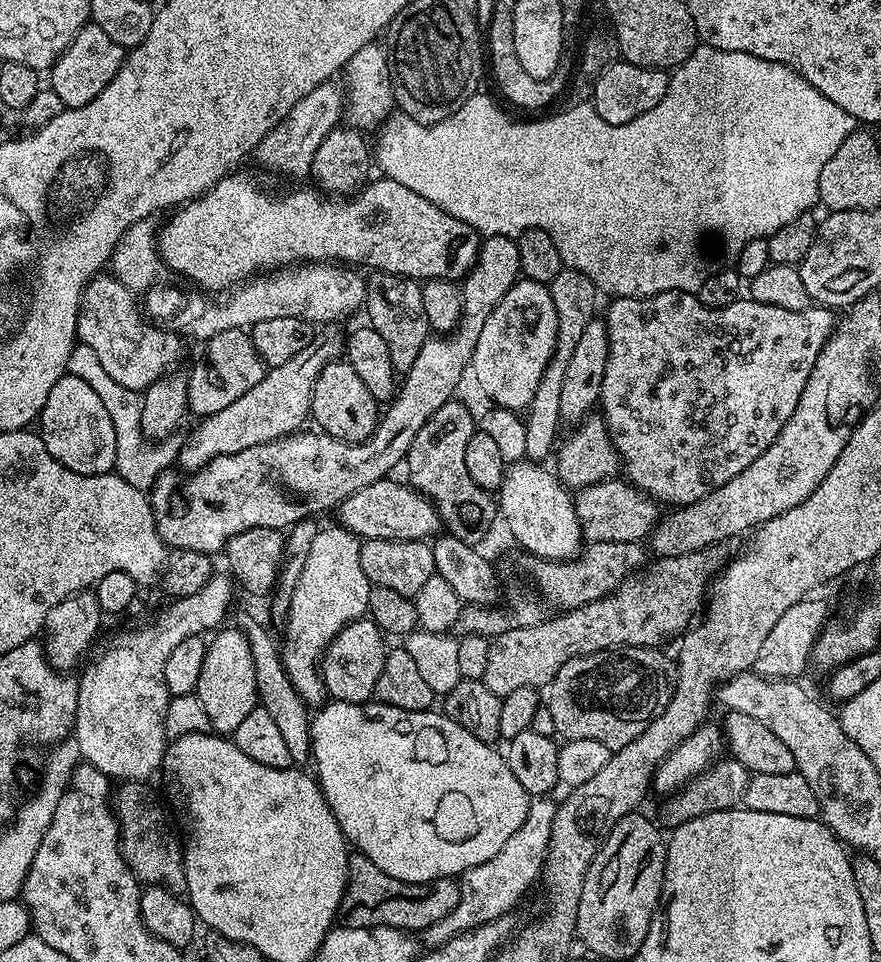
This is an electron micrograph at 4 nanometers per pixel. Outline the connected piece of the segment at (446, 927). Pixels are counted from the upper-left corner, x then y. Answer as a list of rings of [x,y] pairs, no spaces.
[[[536,798],[528,805],[526,822],[510,834],[506,846],[490,858],[490,862],[482,862],[478,866],[468,868],[458,877],[460,893],[458,906],[442,918],[442,922],[434,922],[434,926],[425,928],[422,939],[428,946],[439,946],[458,934],[468,932],[472,928],[482,926],[500,916],[507,916],[513,911],[512,907],[528,892],[532,883],[541,879],[544,870],[544,859],[550,846],[550,830],[554,830],[554,814],[557,801],[552,798]]]

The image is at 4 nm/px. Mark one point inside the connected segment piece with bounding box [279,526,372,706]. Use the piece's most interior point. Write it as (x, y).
(332, 590)

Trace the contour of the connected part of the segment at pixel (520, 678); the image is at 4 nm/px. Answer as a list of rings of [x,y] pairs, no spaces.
[[[727,543],[715,544],[704,549],[703,552],[657,559],[656,569],[653,572],[643,573],[645,574],[644,580],[629,579],[621,584],[611,596],[604,596],[580,608],[561,611],[553,615],[556,616],[553,620],[545,618],[538,624],[524,624],[491,637],[483,677],[486,690],[490,690],[501,698],[506,694],[514,694],[514,690],[523,688],[540,690],[547,686],[554,678],[554,674],[558,674],[558,670],[562,670],[562,666],[575,656],[588,656],[591,652],[606,652],[621,646],[660,646],[663,640],[668,640],[671,636],[679,637],[697,619],[706,600],[706,589],[711,585],[717,573],[727,565],[730,559],[728,547]]]

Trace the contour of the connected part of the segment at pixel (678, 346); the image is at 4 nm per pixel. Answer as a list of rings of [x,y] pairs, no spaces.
[[[663,292],[657,296],[621,296],[609,304],[612,305],[608,308],[608,316],[603,317],[604,325],[608,328],[608,361],[606,374],[602,378],[599,407],[602,409],[604,423],[608,426],[612,445],[620,456],[627,483],[667,506],[693,504],[698,502],[698,498],[710,494],[710,490],[721,488],[730,482],[730,478],[734,478],[734,474],[742,474],[742,470],[746,470],[746,466],[750,466],[750,462],[754,462],[754,458],[758,458],[758,454],[762,454],[762,450],[766,450],[766,446],[778,438],[782,426],[786,426],[790,414],[794,414],[798,398],[802,398],[806,378],[810,378],[810,370],[814,370],[814,362],[826,341],[832,337],[834,327],[834,312],[827,306],[809,306],[804,312],[795,312],[751,298],[738,299],[730,306],[708,308],[699,295],[691,292]]]

